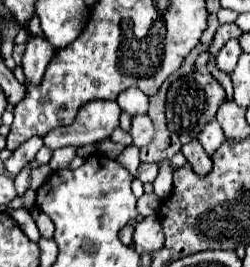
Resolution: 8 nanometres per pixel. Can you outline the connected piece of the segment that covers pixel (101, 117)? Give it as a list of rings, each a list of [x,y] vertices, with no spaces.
[[[92,101],[90,105],[84,105],[82,111],[78,111],[74,125],[50,131],[44,137],[44,147],[54,151],[68,145],[78,147],[100,143],[108,139],[110,133],[118,127],[120,113],[122,111],[116,101]]]

